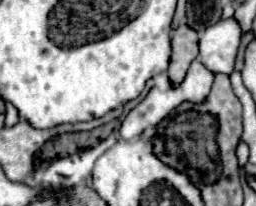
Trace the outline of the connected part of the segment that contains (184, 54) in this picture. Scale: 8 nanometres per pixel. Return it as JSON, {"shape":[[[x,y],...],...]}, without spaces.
{"shape":[[[187,24],[179,26],[173,36],[171,36],[171,44],[173,44],[173,54],[171,54],[171,64],[169,64],[169,78],[173,84],[183,82],[185,72],[191,64],[191,60],[197,58],[199,54],[199,46],[197,46],[199,38],[197,32],[193,28],[189,28]]]}

